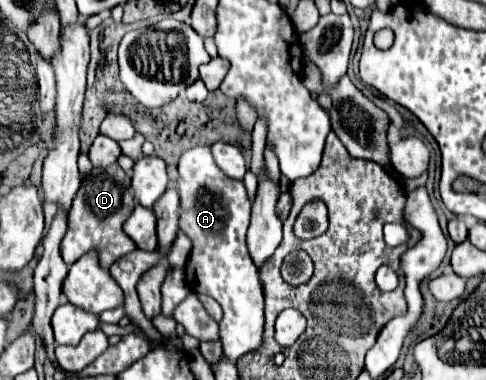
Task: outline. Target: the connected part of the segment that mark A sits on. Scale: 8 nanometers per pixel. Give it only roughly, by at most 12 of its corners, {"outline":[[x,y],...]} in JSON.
{"outline":[[209,146],[181,156],[193,292],[221,304],[227,358],[261,348],[251,200]]}

